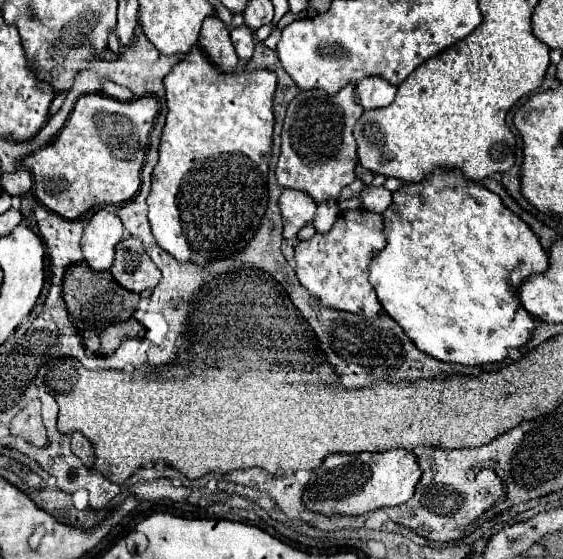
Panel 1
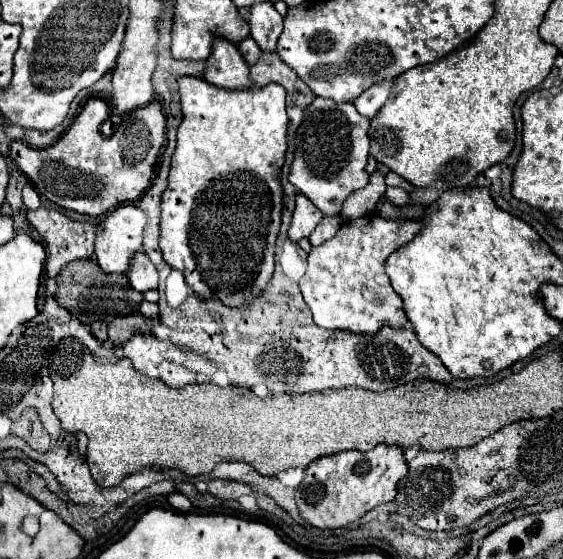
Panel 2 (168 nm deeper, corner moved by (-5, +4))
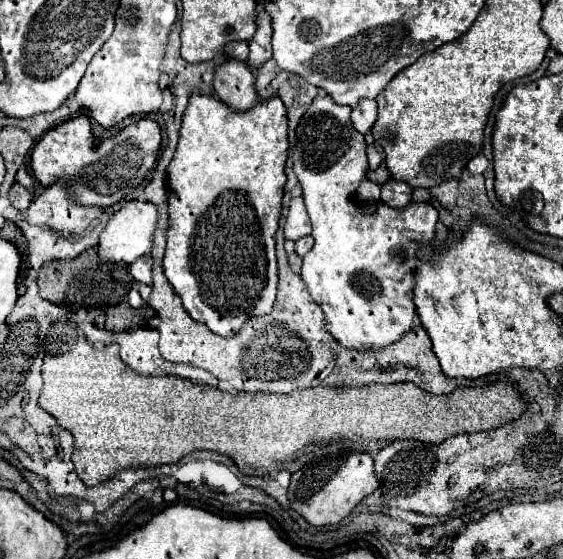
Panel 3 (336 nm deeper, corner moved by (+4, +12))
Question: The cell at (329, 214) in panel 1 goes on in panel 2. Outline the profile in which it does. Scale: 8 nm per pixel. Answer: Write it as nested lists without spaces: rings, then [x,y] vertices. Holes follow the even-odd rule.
[[[324,216],[322,222],[316,226],[316,230],[310,234],[310,244],[318,246],[318,244],[330,240],[338,232],[340,226],[342,226],[340,216]]]

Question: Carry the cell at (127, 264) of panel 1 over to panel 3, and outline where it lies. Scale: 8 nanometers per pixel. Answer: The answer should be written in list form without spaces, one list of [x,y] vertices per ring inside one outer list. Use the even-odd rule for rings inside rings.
[[[141,256],[139,260],[135,260],[135,264],[131,264],[131,276],[143,284],[151,284],[153,282],[151,266],[153,266],[151,256]]]

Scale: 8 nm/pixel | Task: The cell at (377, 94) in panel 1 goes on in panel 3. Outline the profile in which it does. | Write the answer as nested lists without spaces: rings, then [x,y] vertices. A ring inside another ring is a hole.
[[[361,100],[357,108],[353,108],[351,112],[351,122],[353,128],[361,134],[367,134],[371,130],[371,126],[377,120],[377,102],[375,100]]]

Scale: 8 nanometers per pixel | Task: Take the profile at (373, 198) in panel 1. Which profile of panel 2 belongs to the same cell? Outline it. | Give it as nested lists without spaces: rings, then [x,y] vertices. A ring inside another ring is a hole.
[[[388,188],[388,190],[386,190],[386,198],[388,198],[388,202],[394,204],[394,206],[404,206],[404,204],[408,204],[408,192],[402,190],[402,188]]]

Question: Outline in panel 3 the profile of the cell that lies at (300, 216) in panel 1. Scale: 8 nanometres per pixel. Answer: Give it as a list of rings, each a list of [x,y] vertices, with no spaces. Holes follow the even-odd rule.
[[[293,198],[289,206],[289,214],[285,220],[285,238],[297,242],[301,236],[311,234],[311,222],[301,198]]]

